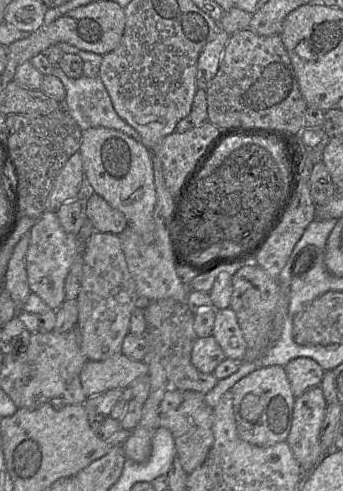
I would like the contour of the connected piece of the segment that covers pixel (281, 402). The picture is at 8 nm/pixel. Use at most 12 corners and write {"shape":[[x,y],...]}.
{"shape":[[284,366],[257,369],[231,389],[238,436],[286,442],[296,397]]}

